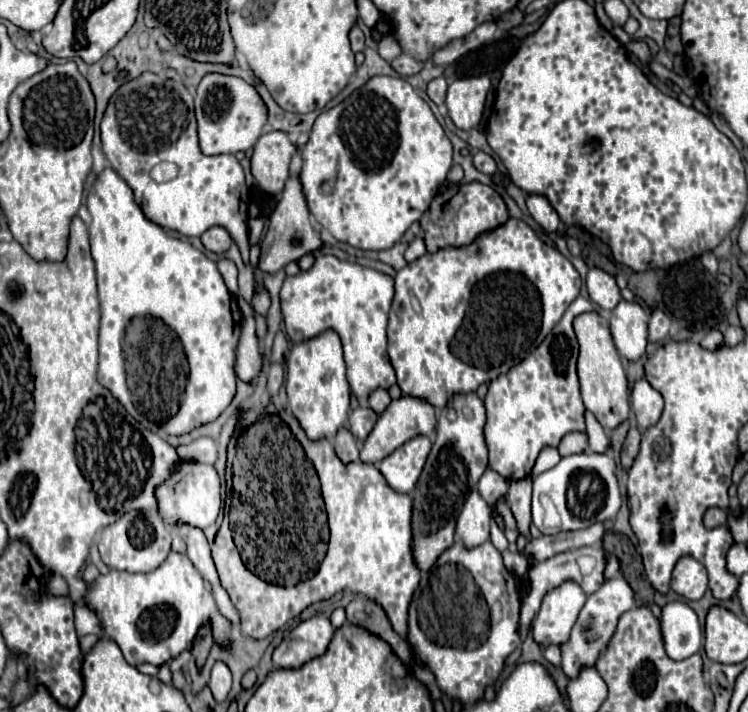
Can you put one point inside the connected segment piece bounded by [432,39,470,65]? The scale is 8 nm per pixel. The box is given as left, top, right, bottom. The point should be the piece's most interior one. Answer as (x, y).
(452, 51)

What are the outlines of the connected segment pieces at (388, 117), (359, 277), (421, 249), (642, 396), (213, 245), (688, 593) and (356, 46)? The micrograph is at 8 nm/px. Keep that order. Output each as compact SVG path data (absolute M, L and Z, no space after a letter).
M380 75L316 119L302 159L300 181L316 221L342 243L384 251L428 211L452 167L452 143L406 79Z
M318 255L312 269L286 277L280 303L288 337L294 345L332 329L340 335L352 395L368 399L374 389L390 389L396 383L386 355L386 323L394 295L394 281L370 267L342 261L334 255Z
M418 235L410 245L408 245L408 249L406 249L406 253L404 253L404 259L410 263L410 261L414 261L414 259L418 259L418 257L422 257L426 253L426 245L424 245L424 235Z
M644 377L638 379L632 387L632 409L634 409L638 425L644 429L658 423L662 415L664 399L652 385L648 385Z
M210 227L204 235L202 235L202 243L208 251L214 253L224 253L230 245L232 245L232 237L224 227Z
M682 557L672 573L672 589L690 601L700 599L708 589L708 575L704 565L694 557Z
M356 25L350 29L350 43L352 43L352 51L354 53L364 51L364 33Z

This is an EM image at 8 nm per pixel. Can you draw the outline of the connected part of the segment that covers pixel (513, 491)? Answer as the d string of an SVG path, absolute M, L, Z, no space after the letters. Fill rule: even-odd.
M530 477L520 479L520 481L512 481L506 501L516 517L518 529L526 531L530 525L530 495L532 495L532 481Z

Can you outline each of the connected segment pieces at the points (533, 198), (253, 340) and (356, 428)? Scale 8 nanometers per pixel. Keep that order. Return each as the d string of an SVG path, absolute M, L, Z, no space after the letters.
M528 195L526 199L528 203L528 211L534 217L534 221L544 229L544 231L556 231L560 225L558 213L552 209L552 205L548 203L546 197L540 195Z
M254 317L242 321L242 335L236 351L236 375L246 383L254 383L262 373L262 351L260 339L256 335Z
M358 407L358 409L354 409L354 411L350 413L348 427L350 427L352 435L354 435L358 441L364 441L364 439L370 435L376 419L378 419L378 417L376 417L376 413L374 413L370 407Z

